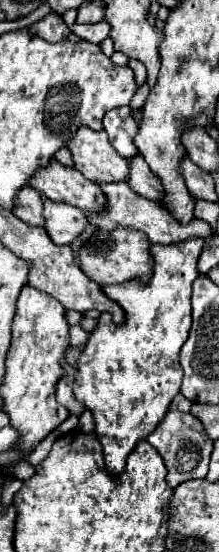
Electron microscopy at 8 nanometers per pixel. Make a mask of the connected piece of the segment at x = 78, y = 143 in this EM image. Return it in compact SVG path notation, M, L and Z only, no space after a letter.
M80 127L76 137L68 143L74 155L74 167L90 181L118 183L128 179L128 161L118 157L118 151L110 145L106 131L92 131Z

